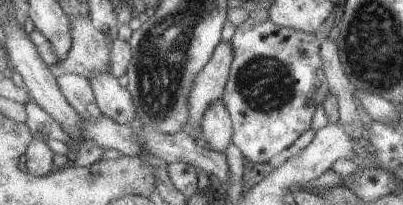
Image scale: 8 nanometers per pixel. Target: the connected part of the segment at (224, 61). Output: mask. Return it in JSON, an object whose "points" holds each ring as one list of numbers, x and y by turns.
{"points":[[232,41,221,42,213,54,213,59,202,69,197,76,193,94,189,98,191,119,185,126,187,133,201,124,202,117,208,107,218,99,222,99,230,80,231,66,235,59,235,50]]}

